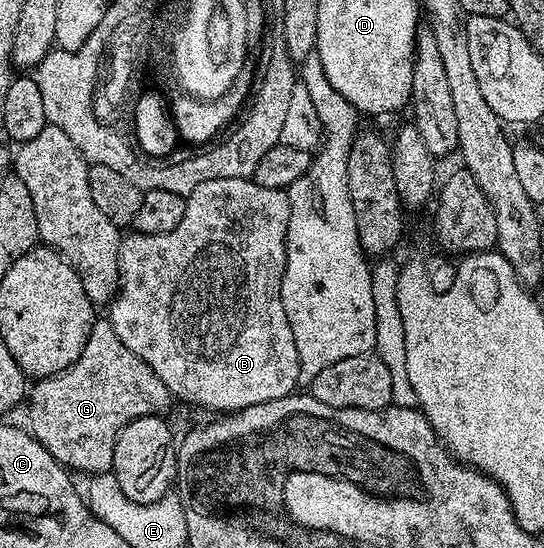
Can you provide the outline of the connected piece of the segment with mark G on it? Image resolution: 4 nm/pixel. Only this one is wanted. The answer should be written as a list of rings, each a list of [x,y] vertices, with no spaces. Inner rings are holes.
[[[101,318],[93,323],[82,354],[66,371],[31,385],[26,408],[28,404],[32,435],[57,462],[73,473],[99,474],[112,471],[116,435],[138,418],[164,414],[173,400],[162,378],[118,338],[111,320]]]

